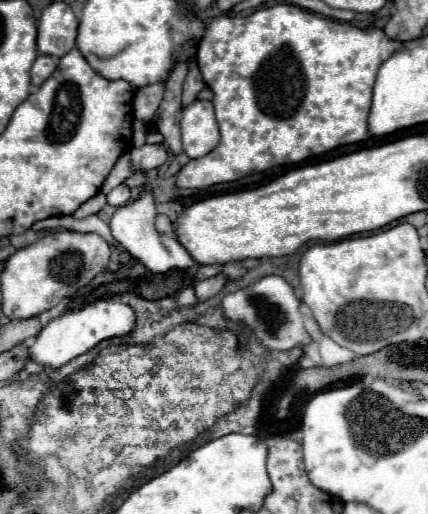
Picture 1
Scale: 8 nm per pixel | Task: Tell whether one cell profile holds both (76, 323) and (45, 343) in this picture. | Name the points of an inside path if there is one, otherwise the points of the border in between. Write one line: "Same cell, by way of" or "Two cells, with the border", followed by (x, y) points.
Same cell, by way of (60, 329)

